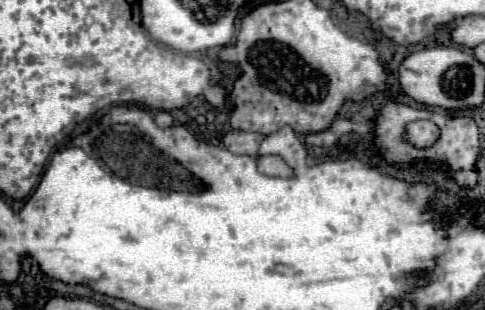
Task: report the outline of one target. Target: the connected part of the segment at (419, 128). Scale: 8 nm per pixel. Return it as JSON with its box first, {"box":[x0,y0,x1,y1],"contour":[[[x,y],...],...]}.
{"box":[404,121,440,149],"contour":[[[412,121],[404,131],[404,139],[418,149],[432,147],[438,141],[438,135],[440,131],[432,121]]]}

